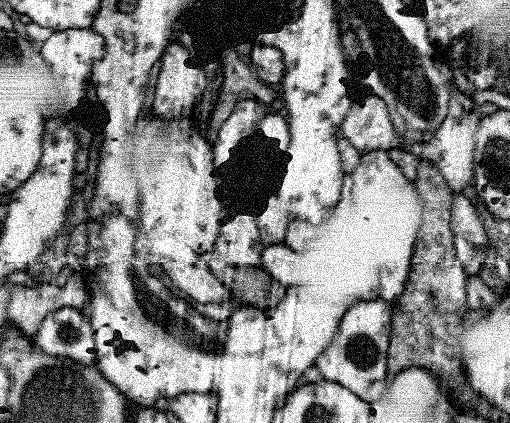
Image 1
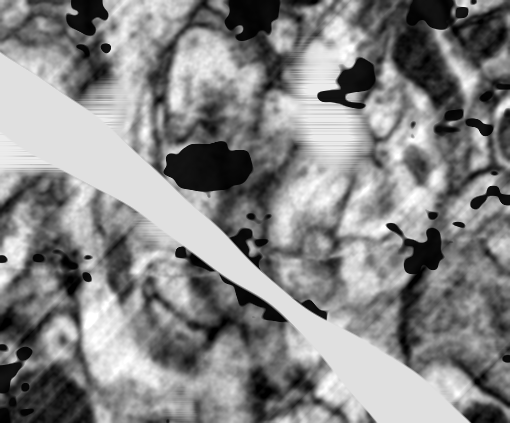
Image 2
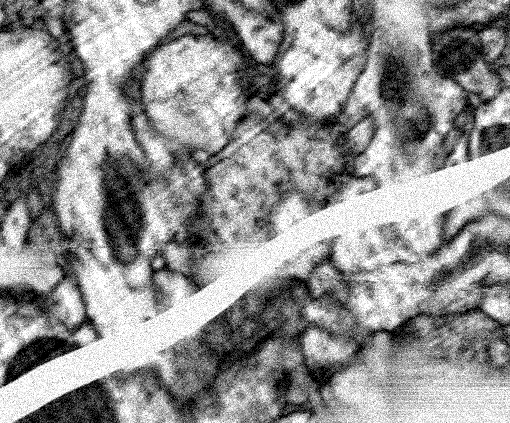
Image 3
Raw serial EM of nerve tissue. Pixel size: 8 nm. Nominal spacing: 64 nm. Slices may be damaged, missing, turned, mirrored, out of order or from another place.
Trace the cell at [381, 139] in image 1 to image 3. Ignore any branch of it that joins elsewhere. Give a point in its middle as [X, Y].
[360, 137]

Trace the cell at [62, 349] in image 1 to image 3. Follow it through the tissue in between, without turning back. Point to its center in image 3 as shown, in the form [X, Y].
[69, 307]

